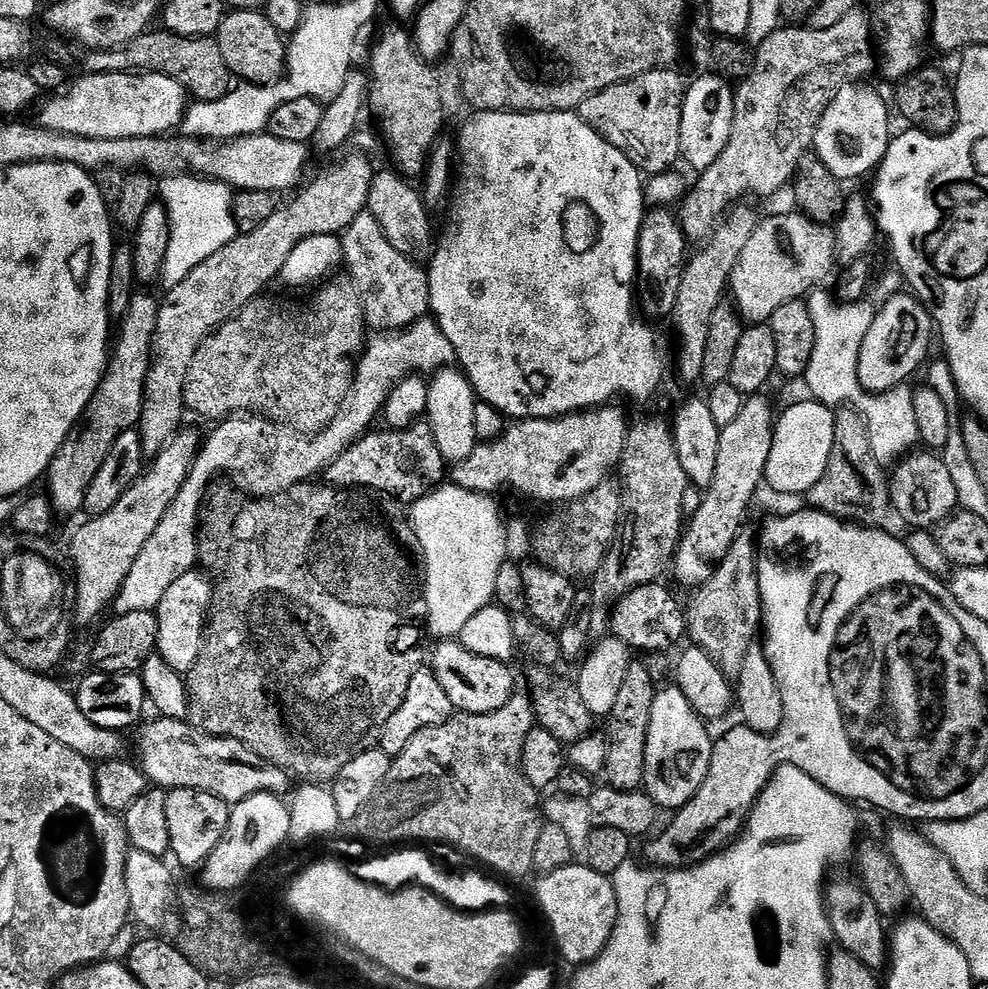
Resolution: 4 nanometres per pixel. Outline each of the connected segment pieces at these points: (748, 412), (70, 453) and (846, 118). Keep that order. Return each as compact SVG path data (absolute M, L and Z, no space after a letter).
M764 394L747 397L742 410L738 410L738 418L734 418L730 426L720 429L714 478L702 495L701 508L687 521L680 544L676 548L674 573L688 590L695 590L710 582L714 570L723 562L726 554L730 554L734 538L745 527L744 519L748 516L748 507L751 506L756 491L765 483L764 471L778 419L777 410L772 409L772 404L766 397Z
M148 290L137 291L136 296L130 302L130 310L119 321L120 337L115 337L114 347L110 352L108 369L104 371L104 377L100 380L98 390L94 398L86 406L86 410L80 416L80 421L72 427L72 433L66 438L66 442L58 450L58 454L52 459L52 465L48 467L46 481L48 489L46 495L52 501L52 508L56 511L57 517L72 516L84 512L86 502L86 490L90 490L90 482L94 482L98 469L102 462L106 462L106 454L110 454L110 446L118 438L118 434L126 434L133 431L139 425L140 415L142 414L142 402L144 401L144 391L146 390L146 378L150 374L152 365L152 343L154 334L158 330L158 310L160 300L152 297Z
M868 82L848 84L830 102L816 128L814 154L826 162L826 170L841 182L856 180L859 176L875 173L884 161L888 149L888 104L868 85Z

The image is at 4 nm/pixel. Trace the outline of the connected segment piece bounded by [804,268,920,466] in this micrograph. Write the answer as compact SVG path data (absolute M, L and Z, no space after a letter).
M890 268L890 271L884 273L881 278L879 275L873 287L872 298L875 298L876 303L872 298L865 298L858 303L842 304L822 288L810 292L806 300L816 334L814 352L804 375L804 382L810 390L809 395L823 404L848 405L862 413L870 430L870 446L874 446L874 454L885 466L907 456L920 444L918 418L914 414L912 401L913 389L903 384L879 394L868 393L858 378L859 356L861 343L869 333L879 307L890 297L899 295L904 287L904 276L899 269Z

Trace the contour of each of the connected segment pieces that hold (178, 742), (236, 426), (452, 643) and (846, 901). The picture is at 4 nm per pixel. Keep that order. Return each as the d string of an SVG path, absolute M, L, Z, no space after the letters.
M152 718L146 724L139 729L138 763L145 776L157 788L197 788L222 798L230 806L240 804L259 792L284 794L284 791L289 791L289 773L269 764L253 748L248 748L242 742L225 736L208 736L193 728L188 720Z
M421 318L409 328L388 330L373 336L376 337L373 340L371 337L365 343L363 353L355 365L352 390L340 405L340 413L329 422L327 428L315 435L280 437L281 425L259 414L237 414L219 421L213 427L216 429L203 441L182 490L178 490L178 498L174 498L162 522L158 522L158 530L150 534L150 542L142 546L142 554L138 554L126 582L120 587L114 601L115 615L155 612L166 590L170 590L170 586L174 586L182 574L197 567L198 521L202 515L202 505L213 487L212 479L219 472L256 472L257 497L275 496L281 491L282 485L311 481L375 425L372 423L383 413L389 394L405 376L435 374L456 360L456 351L450 338L442 334L432 318Z
M454 638L445 639L439 644L441 645L434 654L432 669L457 711L492 713L506 706L510 698L516 694L516 680L509 663L472 654Z
M855 879L834 880L826 888L826 908L830 913L835 943L866 967L873 970L887 969L890 964L890 932L884 929L886 918L860 882Z

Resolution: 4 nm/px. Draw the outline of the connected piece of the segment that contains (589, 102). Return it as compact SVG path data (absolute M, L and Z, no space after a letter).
M664 67L650 70L632 80L618 82L592 97L586 98L578 109L578 114L598 134L602 134L634 166L639 168L641 173L655 174L669 171L672 164L682 156L682 114L684 113L684 93L686 91L686 80L676 73L675 67Z

